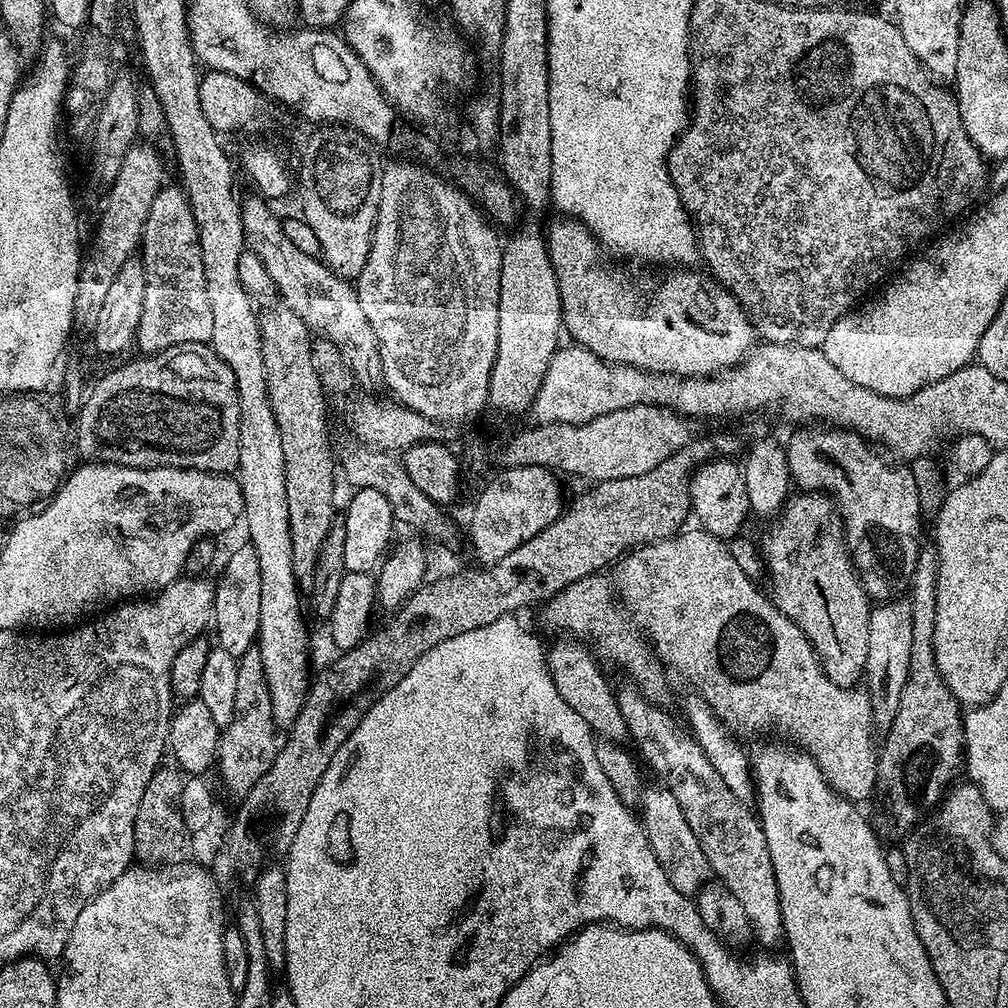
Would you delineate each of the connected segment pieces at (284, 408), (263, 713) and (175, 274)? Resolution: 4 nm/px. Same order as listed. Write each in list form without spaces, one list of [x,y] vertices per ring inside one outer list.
[[[281,311],[281,316],[268,316],[260,320],[260,341],[262,342],[262,366],[266,366],[266,390],[268,391],[268,401],[276,415],[278,422],[278,434],[282,438],[282,462],[286,466],[286,510],[290,518],[290,550],[292,551],[292,561],[294,562],[294,578],[301,589],[311,590],[314,586],[315,566],[318,565],[318,554],[322,550],[322,544],[330,532],[332,524],[337,523],[338,508],[336,512],[336,476],[338,480],[338,462],[334,456],[330,454],[328,446],[328,404],[326,393],[322,382],[318,382],[318,373],[314,371],[314,358],[312,357],[312,341],[308,327],[302,322],[302,318],[298,318],[290,311]]]
[[[253,646],[246,650],[246,654],[239,656],[236,664],[233,720],[219,737],[218,768],[220,766],[220,776],[224,779],[225,786],[236,798],[243,798],[274,762],[278,751],[278,725],[274,718],[274,706],[270,702],[270,690],[266,686],[266,670],[262,670],[259,647]]]
[[[142,240],[143,252],[145,297],[135,347],[140,347],[141,353],[155,354],[168,348],[207,345],[214,334],[214,313],[210,310],[210,294],[206,294],[206,274],[202,270],[200,240]]]

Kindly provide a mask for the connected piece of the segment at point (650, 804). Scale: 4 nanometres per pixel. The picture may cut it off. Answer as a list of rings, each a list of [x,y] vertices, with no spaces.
[[[645,787],[638,805],[646,842],[650,846],[652,857],[658,858],[662,870],[666,870],[670,884],[682,895],[692,896],[713,879],[712,867],[706,854],[702,854],[702,846],[698,846],[698,838],[694,838],[694,830],[690,830],[690,822],[686,822],[686,814],[682,814],[682,806],[678,806],[678,798],[674,798],[668,788],[655,787]]]

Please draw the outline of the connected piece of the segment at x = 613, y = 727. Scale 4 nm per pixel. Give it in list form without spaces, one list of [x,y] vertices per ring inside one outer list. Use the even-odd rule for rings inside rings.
[[[560,638],[553,648],[547,649],[548,673],[552,676],[554,686],[558,686],[558,694],[592,727],[599,739],[613,740],[616,744],[624,744],[629,739],[626,718],[622,718],[622,710],[616,701],[617,693],[612,692],[604,672],[600,669],[601,661],[591,656],[583,643],[572,638]]]

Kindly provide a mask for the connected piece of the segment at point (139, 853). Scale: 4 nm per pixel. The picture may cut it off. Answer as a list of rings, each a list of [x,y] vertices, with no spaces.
[[[161,766],[150,778],[146,794],[142,794],[142,802],[138,802],[138,818],[134,818],[134,856],[141,865],[163,865],[171,848],[191,846],[194,836],[182,820],[179,806],[185,779],[185,773],[176,766]]]

